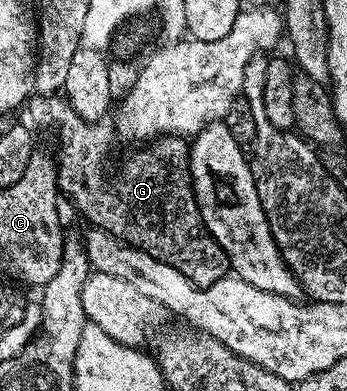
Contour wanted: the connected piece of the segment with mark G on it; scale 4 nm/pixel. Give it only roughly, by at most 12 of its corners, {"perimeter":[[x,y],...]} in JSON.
{"perimeter":[[66,97],[59,191],[91,222],[198,286],[228,277],[201,220],[190,145],[162,135],[105,187],[112,127]]}

